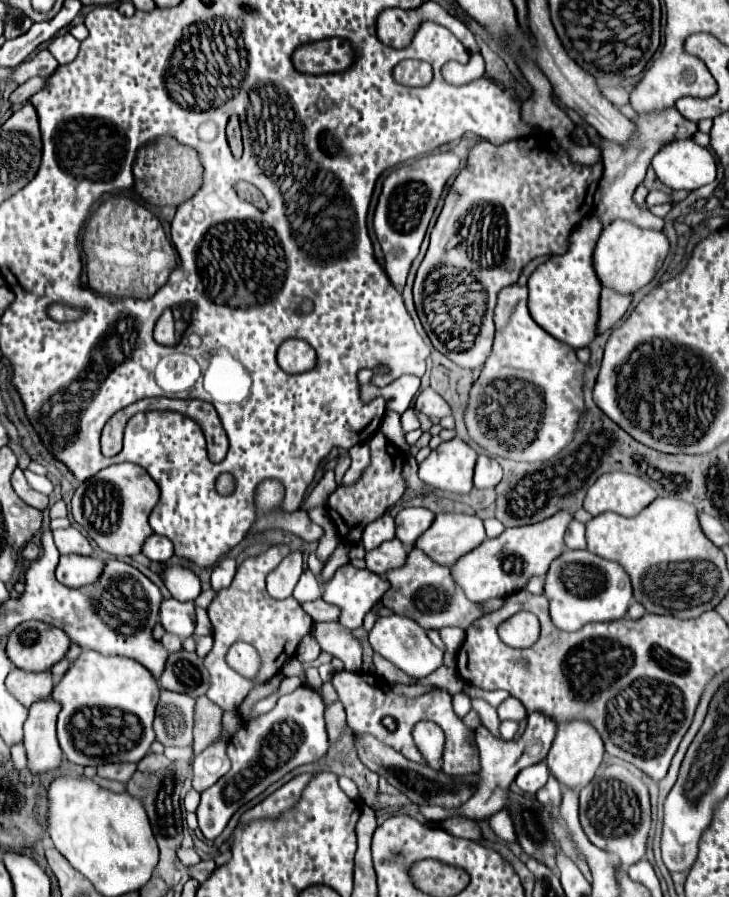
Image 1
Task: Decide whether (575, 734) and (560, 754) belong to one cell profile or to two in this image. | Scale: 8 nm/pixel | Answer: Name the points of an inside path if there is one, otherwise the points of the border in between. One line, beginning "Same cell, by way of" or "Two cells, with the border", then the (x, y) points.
Same cell, by way of (562, 748)

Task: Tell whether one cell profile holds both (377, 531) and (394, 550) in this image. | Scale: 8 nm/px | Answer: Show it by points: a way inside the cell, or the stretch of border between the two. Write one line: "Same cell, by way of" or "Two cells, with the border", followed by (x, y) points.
Two cells, with the border (366, 552), (371, 552), (373, 549), (379, 547), (379, 545), (382, 545), (383, 543), (386, 543), (387, 541), (396, 538)

